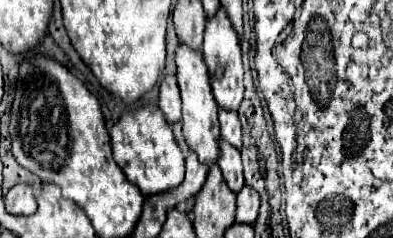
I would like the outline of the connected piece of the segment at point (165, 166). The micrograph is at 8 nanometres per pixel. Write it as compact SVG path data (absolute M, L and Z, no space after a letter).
M143 105L131 113L125 113L111 129L113 159L123 169L127 179L139 187L143 197L165 193L185 179L185 159L175 143L169 123L165 121L157 105Z

